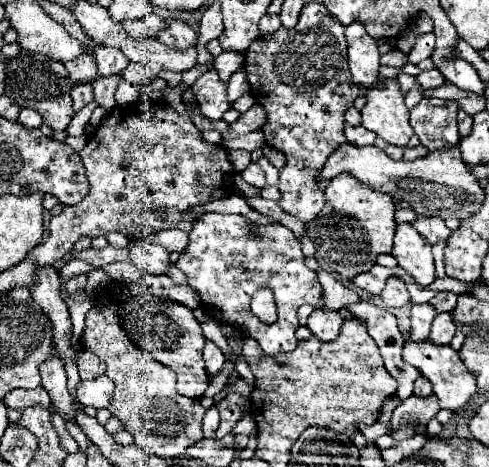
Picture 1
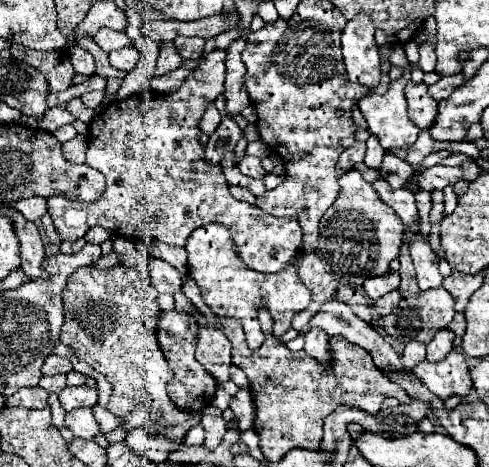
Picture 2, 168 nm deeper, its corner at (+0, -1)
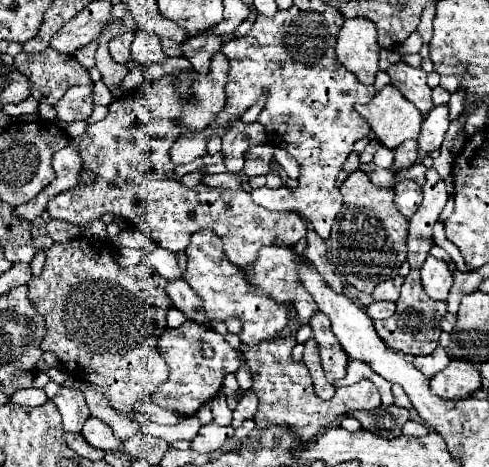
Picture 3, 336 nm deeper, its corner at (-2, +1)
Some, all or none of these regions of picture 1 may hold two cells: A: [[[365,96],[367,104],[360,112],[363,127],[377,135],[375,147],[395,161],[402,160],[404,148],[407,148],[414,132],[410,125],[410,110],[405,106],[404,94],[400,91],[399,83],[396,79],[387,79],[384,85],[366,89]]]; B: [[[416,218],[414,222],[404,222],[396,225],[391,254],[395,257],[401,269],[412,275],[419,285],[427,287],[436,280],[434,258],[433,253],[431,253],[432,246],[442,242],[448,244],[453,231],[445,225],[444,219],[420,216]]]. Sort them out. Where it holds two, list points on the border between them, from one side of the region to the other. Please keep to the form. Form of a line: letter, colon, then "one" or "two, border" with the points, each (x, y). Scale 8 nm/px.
A: two, border (377, 136), (390, 142), (403, 148)
B: two, border (412, 222), (411, 224), (421, 237), (432, 245)

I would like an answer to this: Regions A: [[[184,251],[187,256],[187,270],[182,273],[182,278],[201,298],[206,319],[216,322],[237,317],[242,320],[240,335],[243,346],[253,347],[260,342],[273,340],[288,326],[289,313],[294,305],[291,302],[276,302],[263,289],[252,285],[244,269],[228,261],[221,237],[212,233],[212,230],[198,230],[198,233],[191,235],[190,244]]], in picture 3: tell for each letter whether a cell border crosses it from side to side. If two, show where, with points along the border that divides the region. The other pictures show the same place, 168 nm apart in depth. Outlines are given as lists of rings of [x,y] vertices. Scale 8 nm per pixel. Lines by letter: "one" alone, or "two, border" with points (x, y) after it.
A: one

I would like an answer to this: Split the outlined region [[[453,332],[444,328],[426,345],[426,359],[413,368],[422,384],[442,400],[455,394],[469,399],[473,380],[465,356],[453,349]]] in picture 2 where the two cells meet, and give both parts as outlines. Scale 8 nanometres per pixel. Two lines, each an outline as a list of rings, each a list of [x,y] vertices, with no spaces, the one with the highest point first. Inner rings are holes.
[[[447,327],[437,332],[433,341],[426,345],[426,359],[428,363],[443,361],[451,352],[453,340],[453,332],[450,332]]]
[[[451,349],[443,361],[428,363],[425,359],[413,368],[422,384],[442,400],[455,394],[469,399],[473,380],[465,356],[460,349]]]

